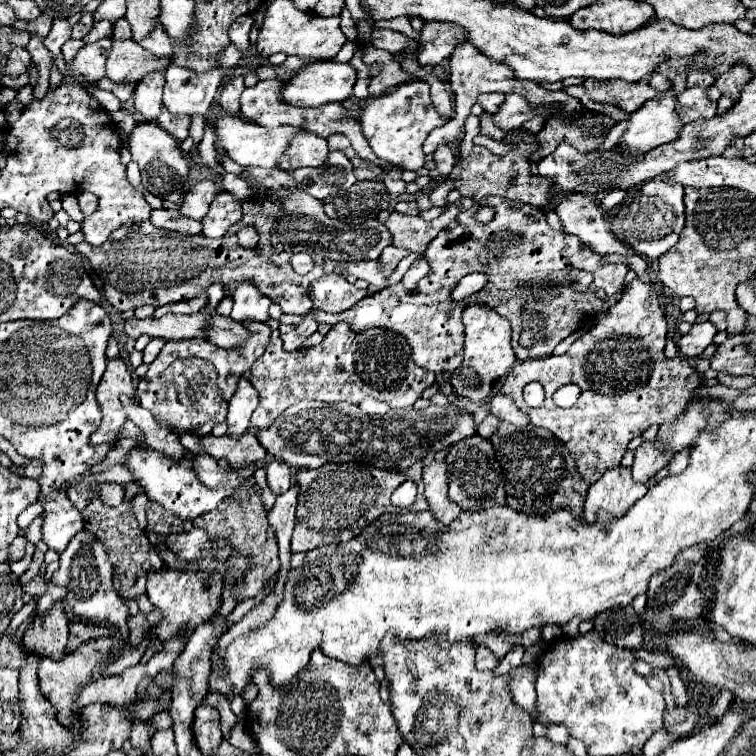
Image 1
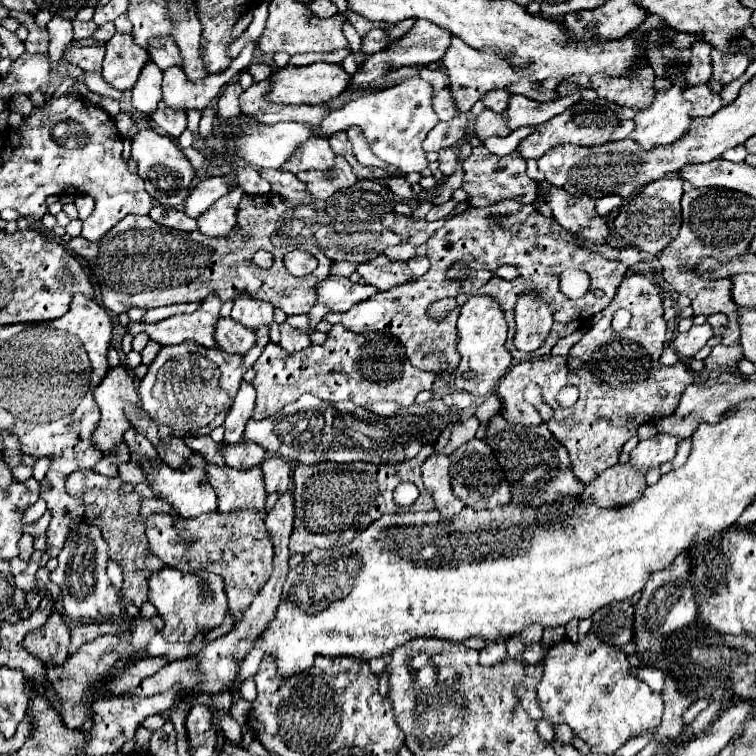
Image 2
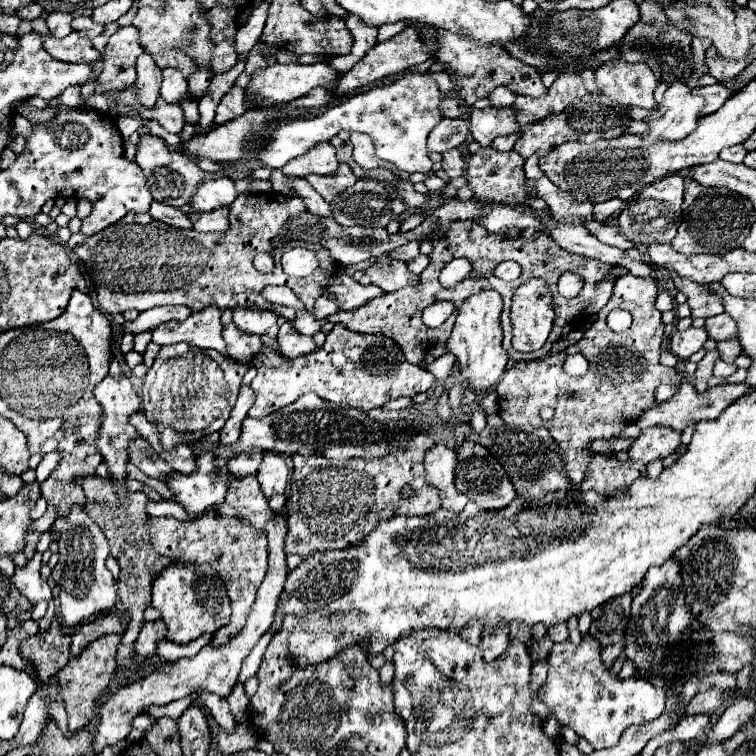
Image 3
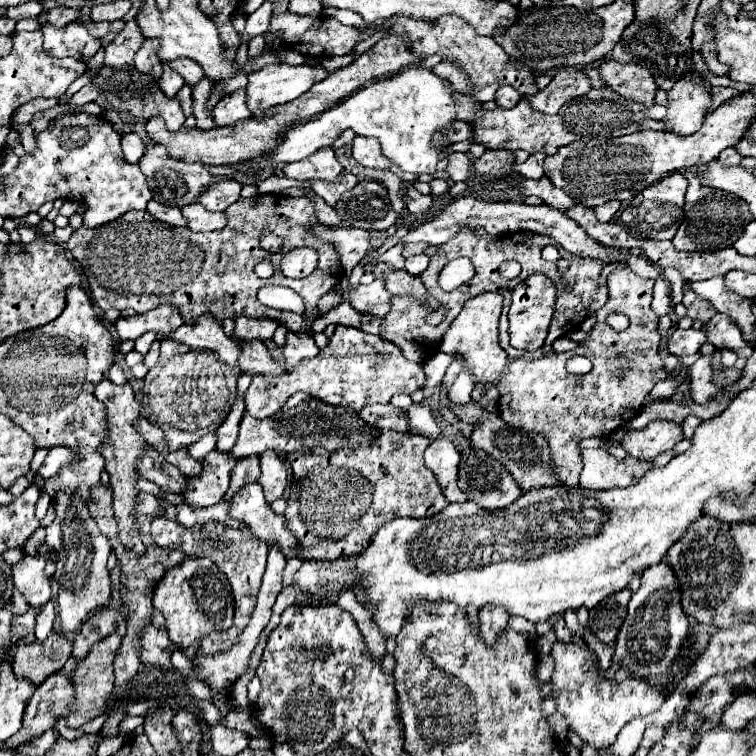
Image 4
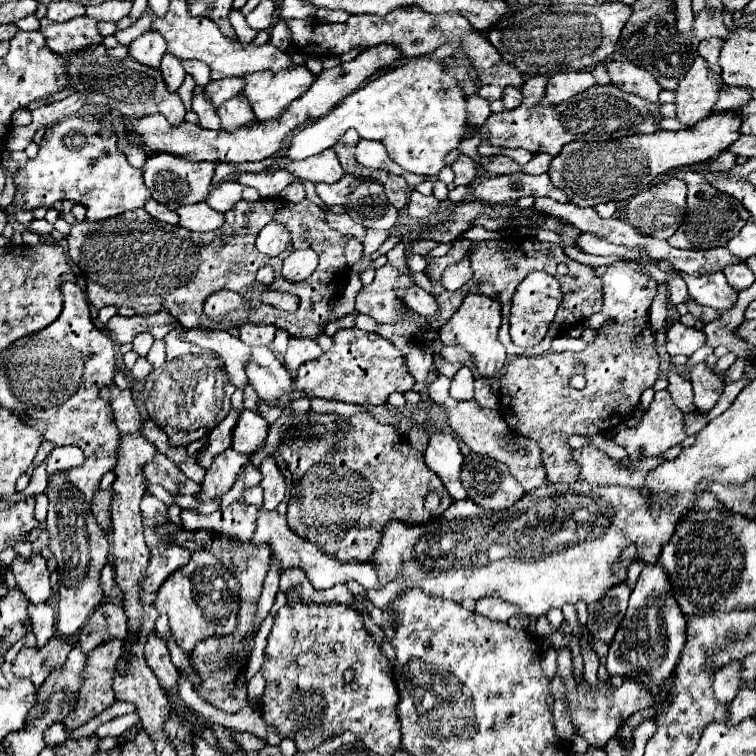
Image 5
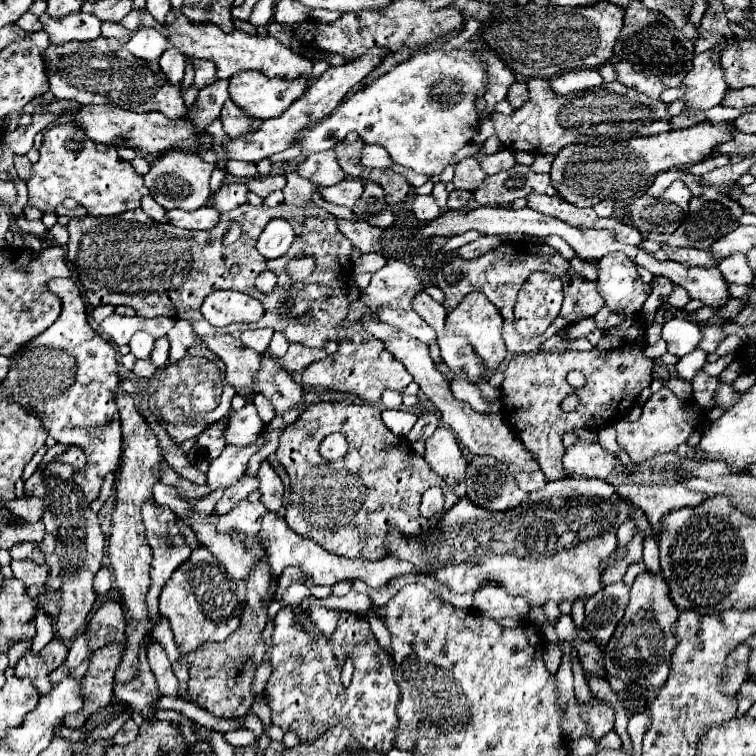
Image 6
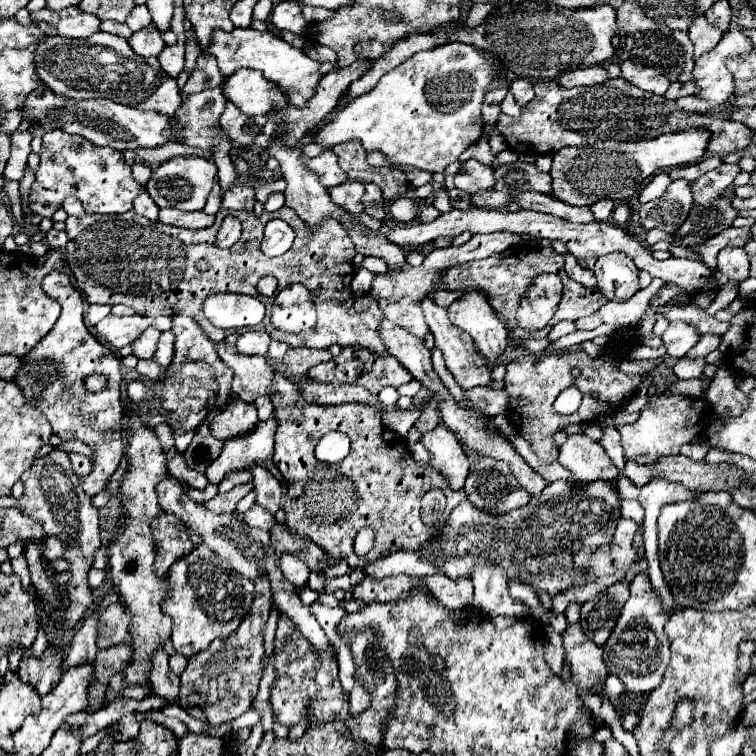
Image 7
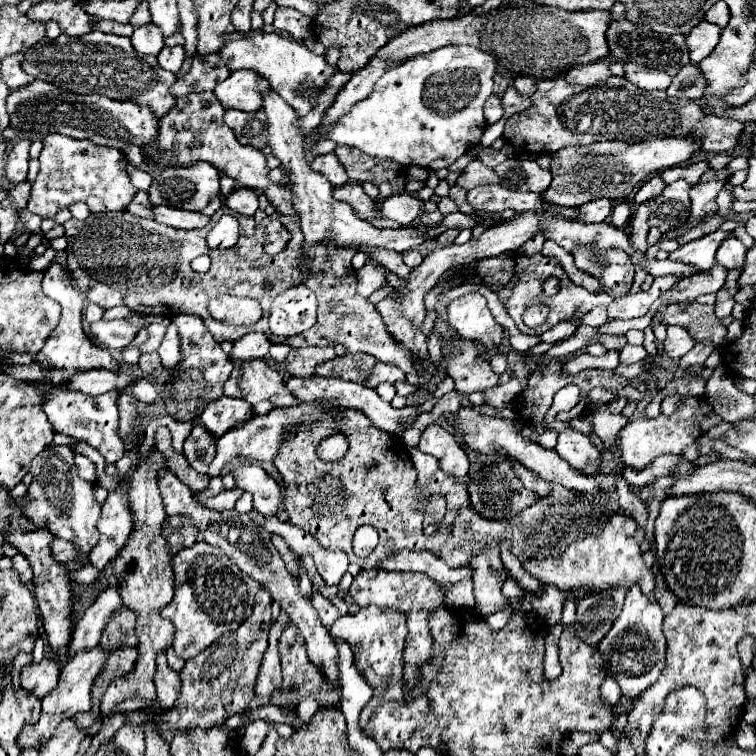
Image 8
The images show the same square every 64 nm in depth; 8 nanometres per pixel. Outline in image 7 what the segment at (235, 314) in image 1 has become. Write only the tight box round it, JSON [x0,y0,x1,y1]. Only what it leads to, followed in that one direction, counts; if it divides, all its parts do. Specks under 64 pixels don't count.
[236,332,270,356]

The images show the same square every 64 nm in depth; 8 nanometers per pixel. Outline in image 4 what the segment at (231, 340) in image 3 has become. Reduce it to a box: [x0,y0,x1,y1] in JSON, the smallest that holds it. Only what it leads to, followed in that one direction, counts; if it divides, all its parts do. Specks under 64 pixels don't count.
[240,344,282,378]

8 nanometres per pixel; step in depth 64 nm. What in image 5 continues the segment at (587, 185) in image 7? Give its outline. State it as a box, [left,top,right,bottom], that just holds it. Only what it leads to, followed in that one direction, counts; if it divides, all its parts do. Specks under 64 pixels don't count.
[548,112,742,208]

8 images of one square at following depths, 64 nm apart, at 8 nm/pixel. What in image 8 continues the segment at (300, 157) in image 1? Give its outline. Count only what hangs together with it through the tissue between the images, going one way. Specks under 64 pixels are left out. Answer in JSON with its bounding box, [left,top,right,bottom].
[312,154,348,188]

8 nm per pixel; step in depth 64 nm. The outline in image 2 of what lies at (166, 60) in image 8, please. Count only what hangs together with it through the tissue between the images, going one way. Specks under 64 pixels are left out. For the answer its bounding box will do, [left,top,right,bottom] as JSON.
[162,44,255,110]

